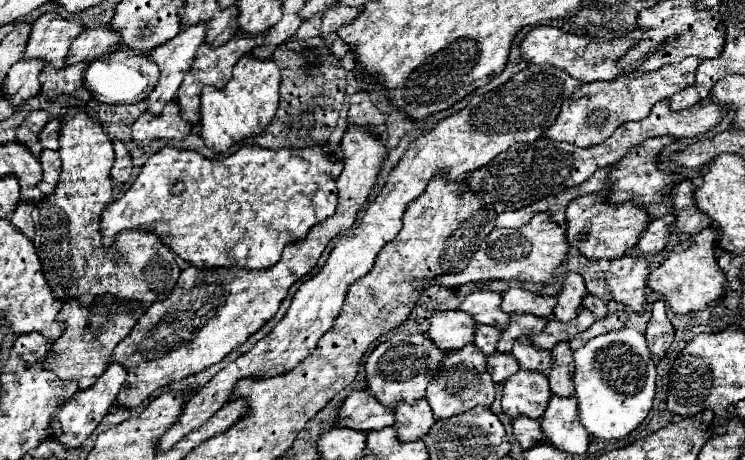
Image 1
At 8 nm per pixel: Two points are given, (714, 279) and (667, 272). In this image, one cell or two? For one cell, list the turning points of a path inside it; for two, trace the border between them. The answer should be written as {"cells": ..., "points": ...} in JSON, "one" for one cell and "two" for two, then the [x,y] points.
{"cells":"one","points":[[691,276]]}

